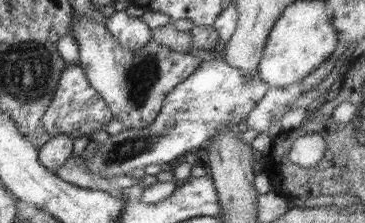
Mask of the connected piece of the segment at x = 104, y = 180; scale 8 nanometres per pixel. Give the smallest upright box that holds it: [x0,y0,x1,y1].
[54,155,141,194]

